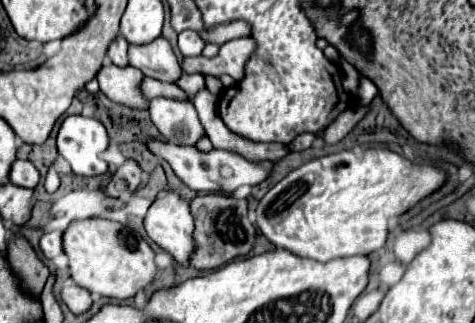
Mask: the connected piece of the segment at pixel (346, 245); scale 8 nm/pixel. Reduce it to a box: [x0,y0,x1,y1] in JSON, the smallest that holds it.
[254,149,446,263]

